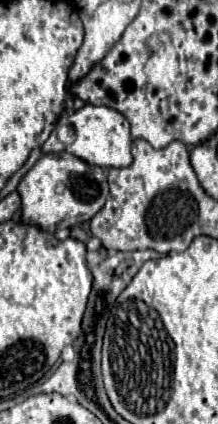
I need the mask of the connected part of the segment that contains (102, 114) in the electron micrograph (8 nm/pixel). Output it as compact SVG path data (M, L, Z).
M85 105L85 107L81 107L79 111L67 115L67 117L65 117L65 123L69 123L69 125L75 129L75 141L73 141L71 145L63 145L63 143L57 139L57 133L55 133L55 129L53 129L53 133L49 135L49 139L47 139L47 141L43 143L43 147L41 147L43 153L61 153L61 151L67 151L67 153L71 153L71 155L75 155L75 157L81 157L81 159L83 159L85 163L89 163L89 165L107 167L107 169L111 169L111 167L129 167L129 165L131 165L133 157L131 157L129 121L127 121L119 111L115 111L115 109L111 109L111 107Z

